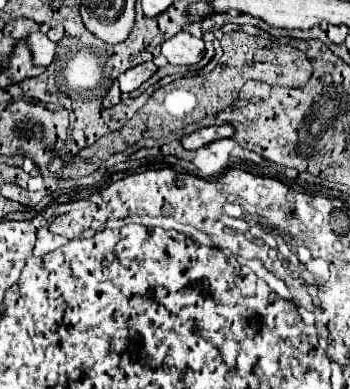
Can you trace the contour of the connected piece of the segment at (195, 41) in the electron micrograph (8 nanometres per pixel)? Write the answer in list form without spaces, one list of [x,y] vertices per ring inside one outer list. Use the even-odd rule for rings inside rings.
[[[182,30],[162,44],[162,56],[172,66],[192,66],[198,64],[204,56],[204,42],[202,38],[196,38],[190,32]]]

